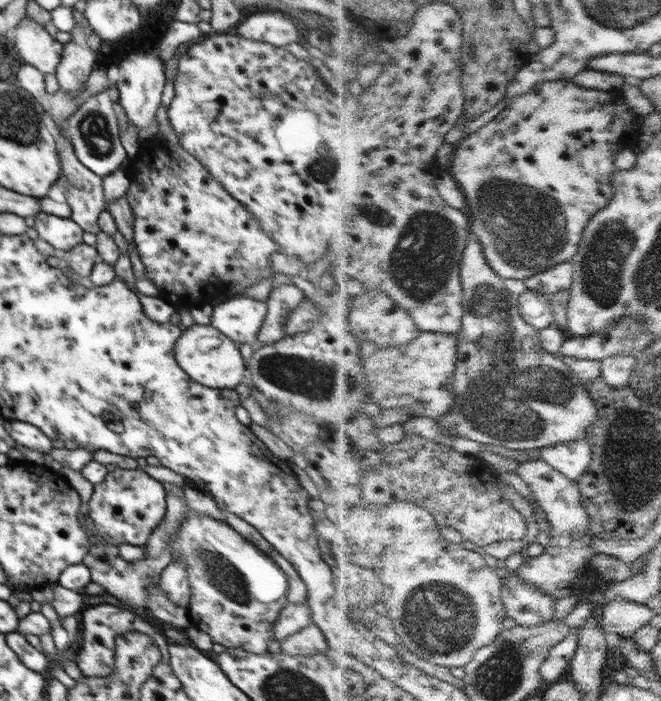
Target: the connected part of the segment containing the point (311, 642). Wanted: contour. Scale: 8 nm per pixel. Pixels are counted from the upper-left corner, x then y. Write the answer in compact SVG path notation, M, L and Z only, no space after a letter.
M310 623L303 630L296 632L293 636L287 637L276 647L282 654L314 655L326 652L329 649L323 633Z

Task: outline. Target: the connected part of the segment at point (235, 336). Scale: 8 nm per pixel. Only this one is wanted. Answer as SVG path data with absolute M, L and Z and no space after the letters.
M246 296L224 298L213 306L210 324L234 343L257 344L256 335L267 315L266 303Z

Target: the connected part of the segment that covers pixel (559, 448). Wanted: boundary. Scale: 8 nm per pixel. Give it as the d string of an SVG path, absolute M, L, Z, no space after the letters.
M583 437L574 442L542 448L542 457L572 480L580 481L594 462L591 441Z

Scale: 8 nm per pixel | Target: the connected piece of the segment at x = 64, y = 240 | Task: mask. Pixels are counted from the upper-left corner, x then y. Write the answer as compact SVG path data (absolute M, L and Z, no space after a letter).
M40 210L35 214L34 222L39 238L61 252L70 250L83 242L83 228L70 217L62 218Z

